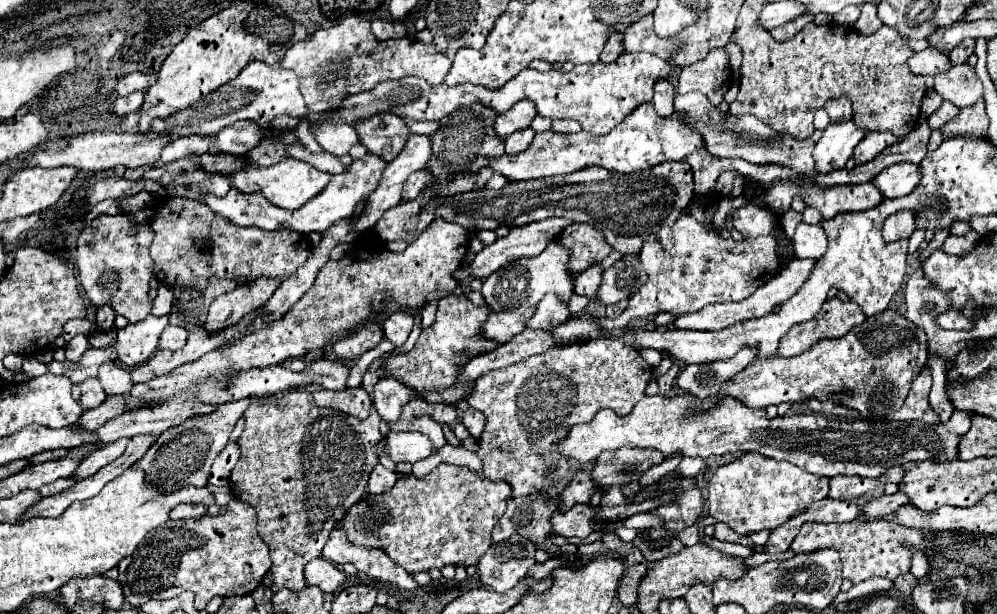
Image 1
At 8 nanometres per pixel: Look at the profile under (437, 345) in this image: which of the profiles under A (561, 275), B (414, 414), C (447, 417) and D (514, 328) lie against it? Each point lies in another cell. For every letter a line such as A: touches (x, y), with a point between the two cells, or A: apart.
A: touches (488, 305)
B: touches (423, 399)
C: touches (443, 403)
D: touches (483, 334)

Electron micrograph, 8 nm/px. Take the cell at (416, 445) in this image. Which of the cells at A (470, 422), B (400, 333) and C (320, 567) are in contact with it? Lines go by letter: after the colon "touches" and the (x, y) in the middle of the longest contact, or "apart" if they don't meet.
A: apart
B: apart
C: apart

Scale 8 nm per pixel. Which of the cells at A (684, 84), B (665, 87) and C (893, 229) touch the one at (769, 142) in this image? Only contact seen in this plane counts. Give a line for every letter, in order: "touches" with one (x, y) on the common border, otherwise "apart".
A: touches (702, 92)
B: touches (672, 103)
C: apart

